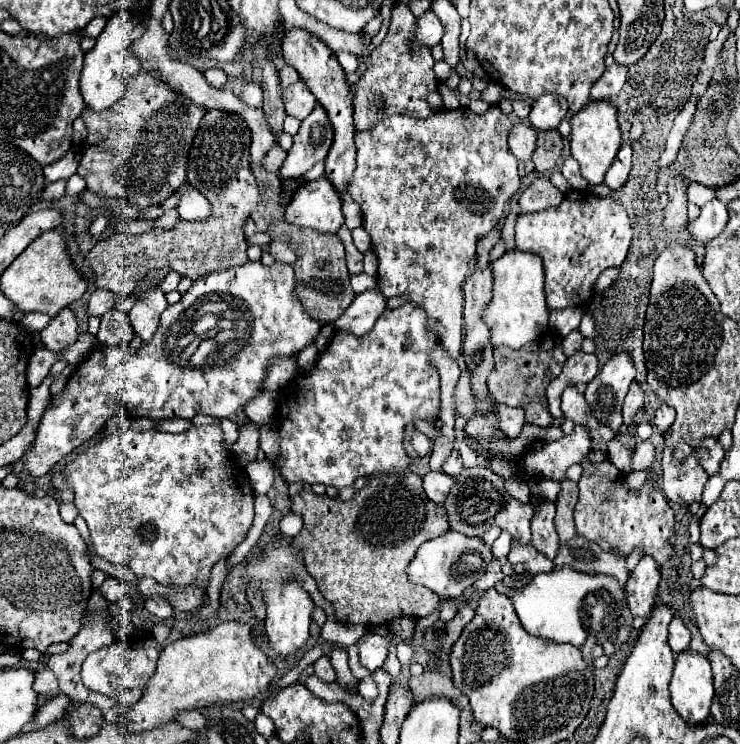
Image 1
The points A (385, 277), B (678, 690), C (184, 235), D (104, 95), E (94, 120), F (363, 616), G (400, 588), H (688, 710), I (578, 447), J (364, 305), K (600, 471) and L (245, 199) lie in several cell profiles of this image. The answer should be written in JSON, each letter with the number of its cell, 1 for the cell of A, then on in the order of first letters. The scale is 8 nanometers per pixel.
{"A":1,"B":2,"C":3,"D":4,"E":5,"F":6,"G":6,"H":2,"I":7,"J":8,"K":9,"L":3}

